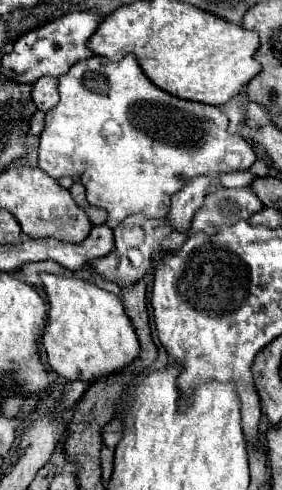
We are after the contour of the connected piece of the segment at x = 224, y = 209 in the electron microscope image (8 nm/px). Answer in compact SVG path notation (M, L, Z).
M219 188L207 194L203 206L195 212L191 228L201 232L215 232L223 224L237 224L239 220L249 220L251 214L259 212L263 204L249 188Z

